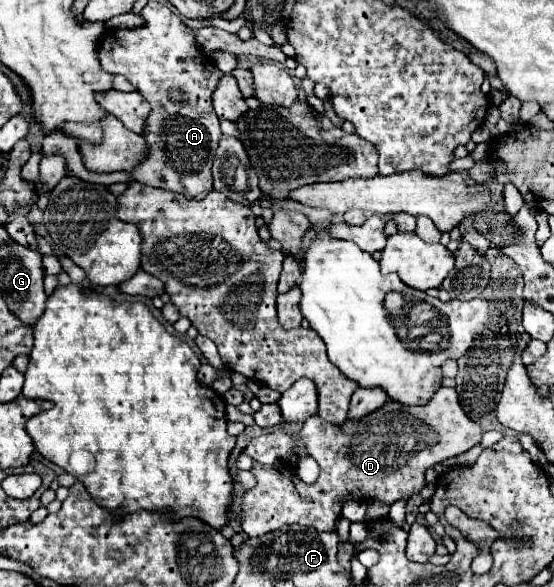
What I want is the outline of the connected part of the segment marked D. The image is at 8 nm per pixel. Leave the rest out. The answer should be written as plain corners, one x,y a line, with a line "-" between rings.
441,387
431,403
423,407
387,401
363,421
351,421
343,427
335,427
319,415
313,415
305,421
299,437
305,449
315,453
315,461
321,469
319,479
315,485
305,485
287,463
255,463
251,473
257,477
257,487
245,493
243,515
239,519
249,537
261,537
289,523
335,531
345,495
355,499
379,499
389,505
399,499
409,499
423,489
425,471
429,467
479,445
483,429
465,415
457,391

